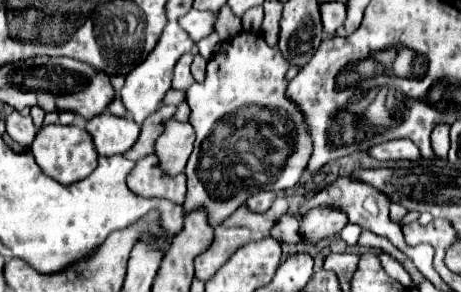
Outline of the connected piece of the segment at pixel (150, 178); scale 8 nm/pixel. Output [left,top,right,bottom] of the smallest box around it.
[127,155,185,203]

